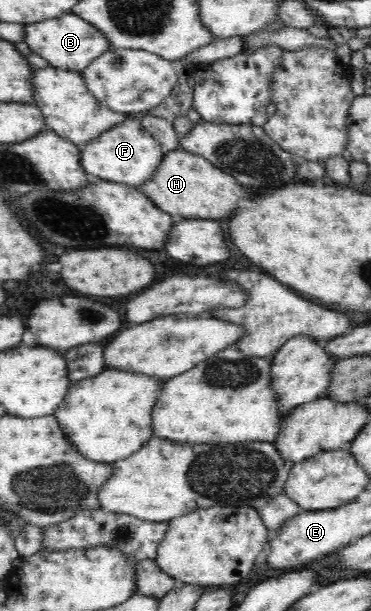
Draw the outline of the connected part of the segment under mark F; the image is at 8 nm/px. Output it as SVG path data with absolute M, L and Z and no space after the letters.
M138 116L130 122L123 123L122 127L116 128L113 132L107 132L98 143L89 144L81 149L83 166L93 178L130 187L141 187L151 182L169 154L161 142L147 132Z

